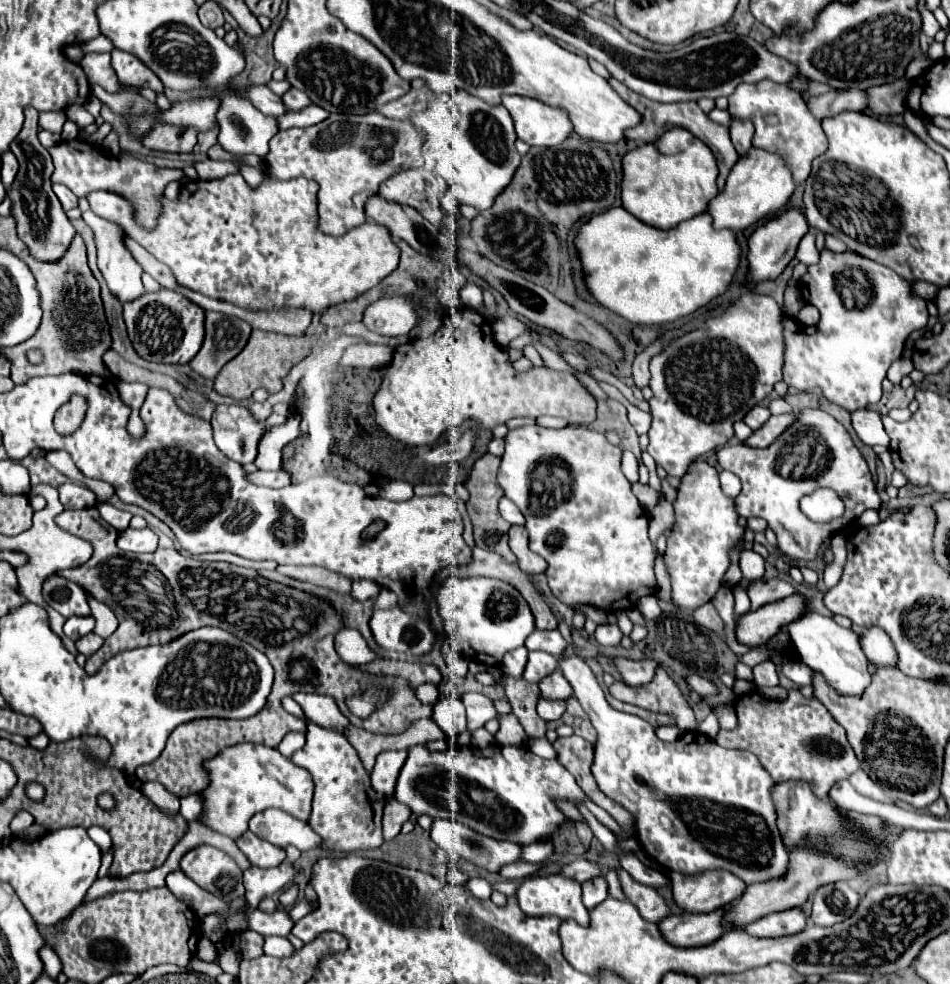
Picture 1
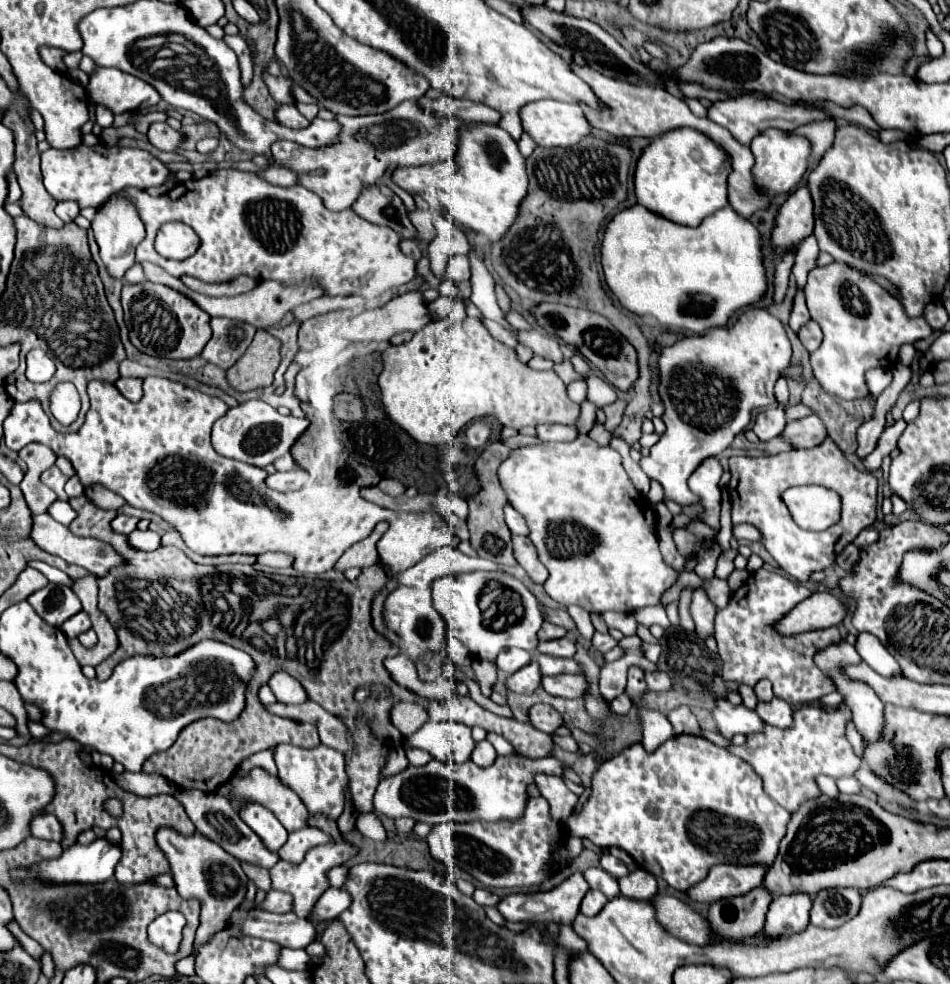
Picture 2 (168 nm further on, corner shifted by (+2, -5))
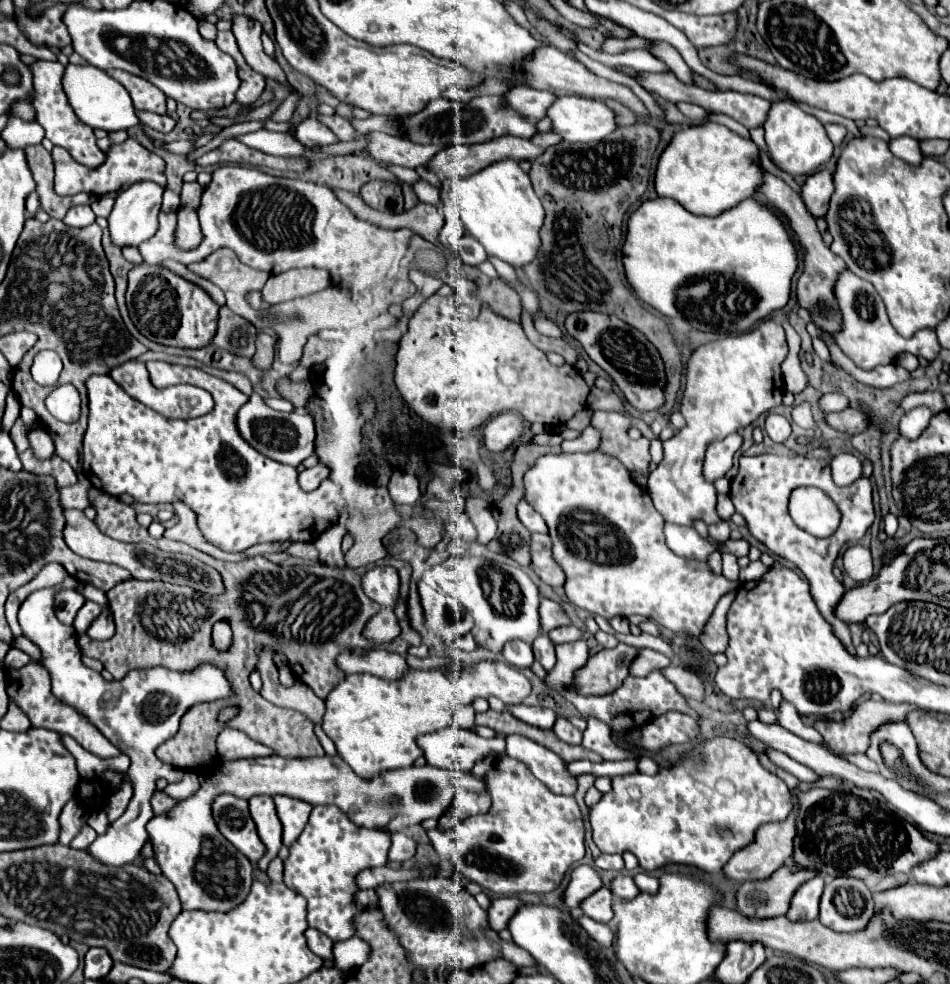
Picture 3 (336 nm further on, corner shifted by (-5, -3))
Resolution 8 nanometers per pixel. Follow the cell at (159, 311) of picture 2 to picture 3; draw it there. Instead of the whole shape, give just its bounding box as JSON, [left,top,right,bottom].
[126,266,220,348]

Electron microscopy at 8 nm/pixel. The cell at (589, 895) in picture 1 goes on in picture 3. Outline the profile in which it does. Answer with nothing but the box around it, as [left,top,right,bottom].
[580,888,612,922]

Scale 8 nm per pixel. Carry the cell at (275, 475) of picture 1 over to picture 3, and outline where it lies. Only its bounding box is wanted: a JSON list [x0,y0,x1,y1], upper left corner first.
[298,464,330,492]

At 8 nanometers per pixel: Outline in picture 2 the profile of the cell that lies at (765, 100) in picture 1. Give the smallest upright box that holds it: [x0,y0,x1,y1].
[795,120,837,160]

